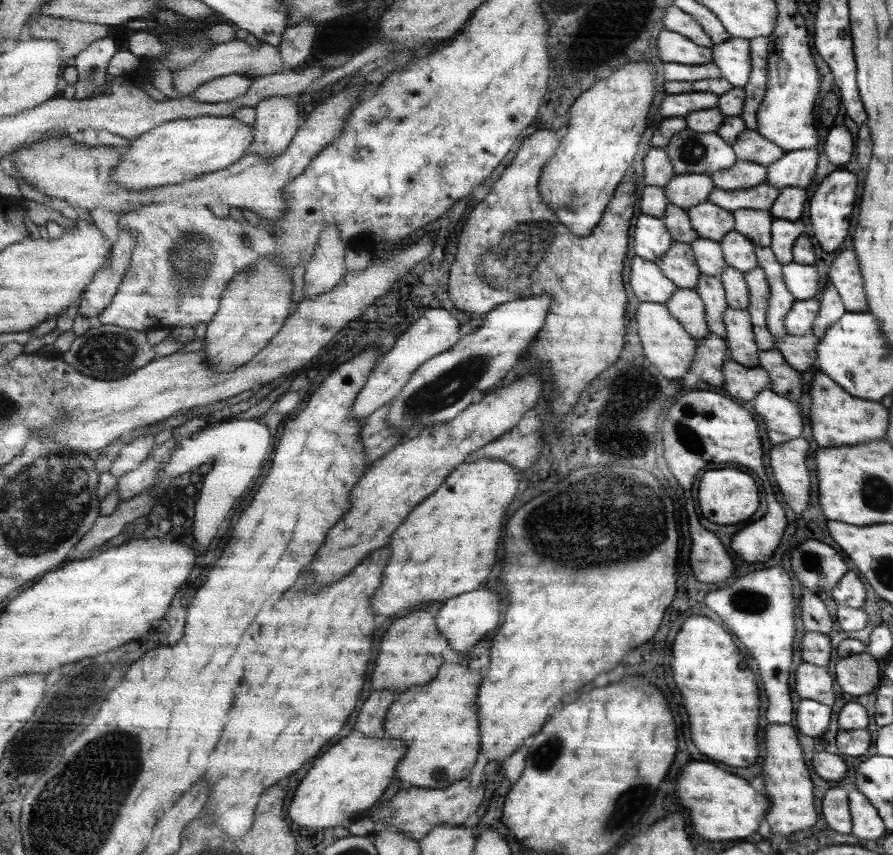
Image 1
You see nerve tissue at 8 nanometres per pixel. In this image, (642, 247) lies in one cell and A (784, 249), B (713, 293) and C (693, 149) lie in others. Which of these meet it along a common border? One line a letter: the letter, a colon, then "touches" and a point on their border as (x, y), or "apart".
A: apart
B: apart
C: apart

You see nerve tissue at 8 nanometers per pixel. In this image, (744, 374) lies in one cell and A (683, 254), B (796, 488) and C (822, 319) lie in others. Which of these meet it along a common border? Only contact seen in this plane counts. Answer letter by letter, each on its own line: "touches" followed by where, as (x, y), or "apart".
A: apart
B: apart
C: apart

